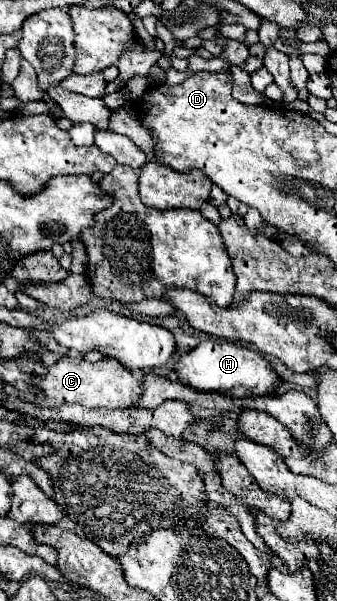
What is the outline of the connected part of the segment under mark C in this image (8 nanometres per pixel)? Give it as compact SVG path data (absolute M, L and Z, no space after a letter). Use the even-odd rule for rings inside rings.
M63 356L49 368L49 374L33 380L33 384L45 392L47 398L53 398L57 404L83 404L87 408L133 408L137 406L139 396L143 394L143 384L137 382L127 368L117 364L117 360L103 358L95 364L79 358Z

